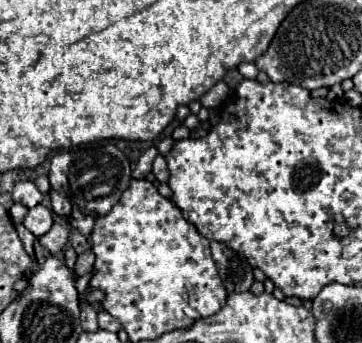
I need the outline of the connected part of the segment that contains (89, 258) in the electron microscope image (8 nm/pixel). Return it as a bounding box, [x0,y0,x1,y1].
[74,250,94,276]

